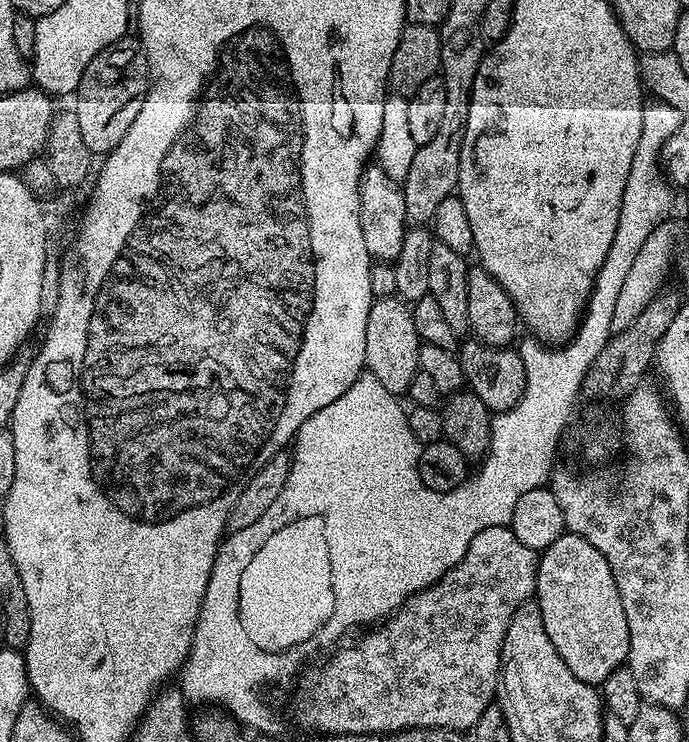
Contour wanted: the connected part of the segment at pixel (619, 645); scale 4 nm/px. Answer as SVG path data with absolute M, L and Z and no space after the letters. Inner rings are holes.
M565 531L549 548L539 553L534 600L542 614L546 634L550 642L554 642L554 650L558 650L562 662L570 666L570 674L574 674L574 678L600 686L627 661L630 630L626 622L626 610L622 610L622 598L606 558L586 538L576 532Z

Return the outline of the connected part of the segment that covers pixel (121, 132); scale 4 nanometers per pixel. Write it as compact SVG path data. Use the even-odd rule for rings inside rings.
M120 39L102 49L86 66L74 93L78 130L82 130L82 138L93 154L112 152L118 142L126 138L130 126L134 126L134 118L138 118L138 110L142 110L144 96L148 93L148 63L144 49L135 39L130 39Z

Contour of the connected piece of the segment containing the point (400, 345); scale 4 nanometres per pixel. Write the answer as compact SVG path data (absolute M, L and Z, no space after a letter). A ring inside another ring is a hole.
M382 296L373 299L370 314L366 322L366 358L367 371L386 390L393 394L407 393L420 371L420 345L422 341L418 330L414 330L412 309L405 301L396 296Z

